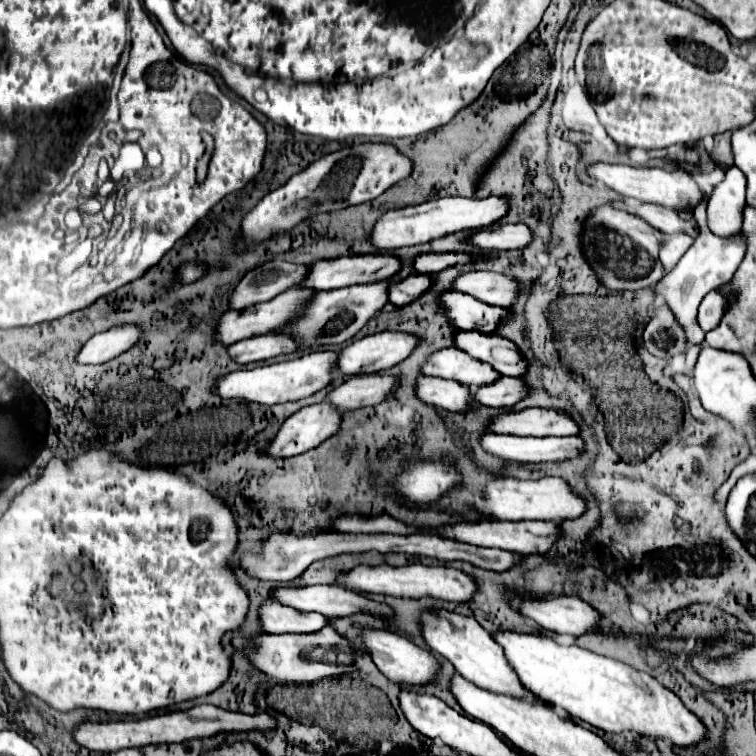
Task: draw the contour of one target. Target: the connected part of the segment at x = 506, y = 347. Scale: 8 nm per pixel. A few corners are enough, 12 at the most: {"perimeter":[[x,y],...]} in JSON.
{"perimeter":[[460,330],[454,348],[502,376],[522,376],[518,348],[496,334]]}

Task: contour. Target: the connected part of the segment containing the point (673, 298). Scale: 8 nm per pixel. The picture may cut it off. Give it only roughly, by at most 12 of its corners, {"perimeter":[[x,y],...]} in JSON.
{"perimeter":[[707,200],[694,209],[698,238],[652,286],[688,346],[704,342],[696,310],[744,258],[740,234],[709,230]]}

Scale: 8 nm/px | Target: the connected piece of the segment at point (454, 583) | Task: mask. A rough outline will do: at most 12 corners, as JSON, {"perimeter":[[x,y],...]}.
{"perimeter":[[366,566],[338,572],[358,594],[466,602],[474,582],[442,566]]}

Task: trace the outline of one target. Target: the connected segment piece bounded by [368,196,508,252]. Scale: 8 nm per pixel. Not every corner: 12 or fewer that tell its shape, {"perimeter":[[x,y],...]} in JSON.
{"perimeter":[[434,198],[386,210],[368,242],[378,250],[488,228],[504,198]]}

